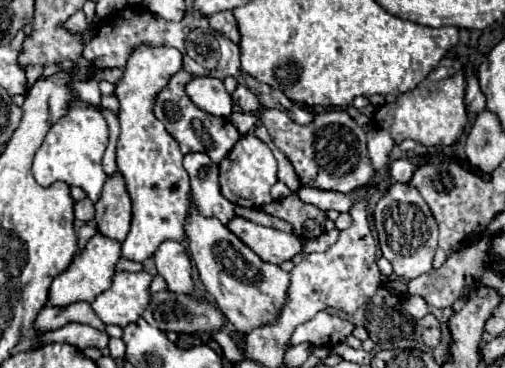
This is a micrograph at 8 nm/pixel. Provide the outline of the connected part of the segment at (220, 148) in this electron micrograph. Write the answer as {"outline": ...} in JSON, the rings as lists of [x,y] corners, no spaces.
{"outline":[[[180,70],[178,74],[174,74],[170,78],[170,82],[166,84],[166,88],[162,88],[158,94],[156,94],[156,102],[154,102],[154,116],[166,126],[166,130],[178,140],[180,144],[180,150],[182,154],[190,154],[190,152],[204,152],[210,156],[212,162],[220,162],[230,150],[232,146],[240,140],[240,134],[238,130],[232,126],[230,120],[226,118],[216,118],[200,108],[196,108],[190,98],[186,96],[184,92],[184,86],[186,82],[190,80],[192,76],[186,72],[186,70]]]}

